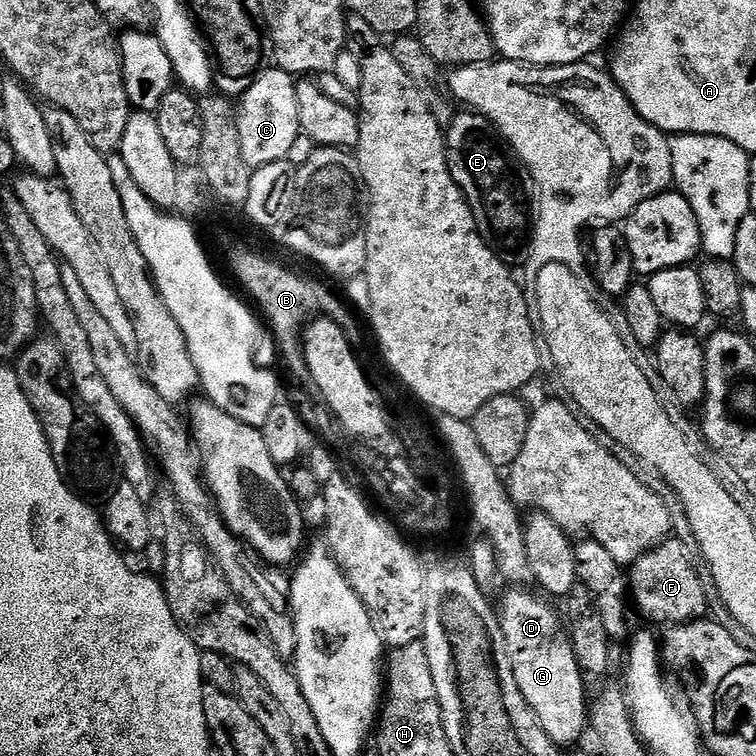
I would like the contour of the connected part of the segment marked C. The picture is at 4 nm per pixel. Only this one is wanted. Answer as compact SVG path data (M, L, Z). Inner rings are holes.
M275 66L261 69L260 75L249 83L237 105L236 125L241 143L242 158L255 170L287 159L298 138L297 81L291 73Z

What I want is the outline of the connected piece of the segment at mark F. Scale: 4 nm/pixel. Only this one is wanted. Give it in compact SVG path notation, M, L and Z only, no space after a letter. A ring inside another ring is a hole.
M669 538L657 544L648 552L642 553L630 566L626 579L634 608L648 620L656 624L671 626L688 624L709 615L709 589L704 589L705 577L692 565L692 556L680 540ZM636 599L636 604L635 604Z

